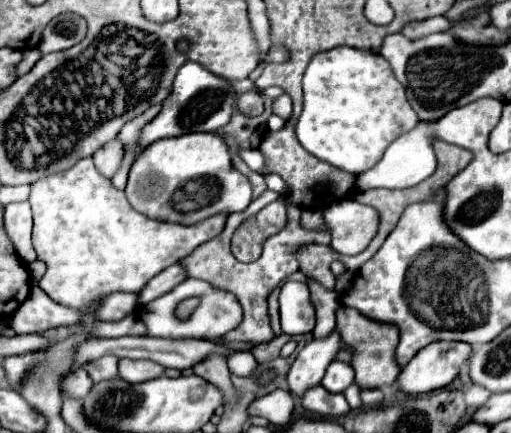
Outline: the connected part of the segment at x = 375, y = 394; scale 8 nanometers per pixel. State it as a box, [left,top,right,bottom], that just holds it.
[360,389,382,407]

